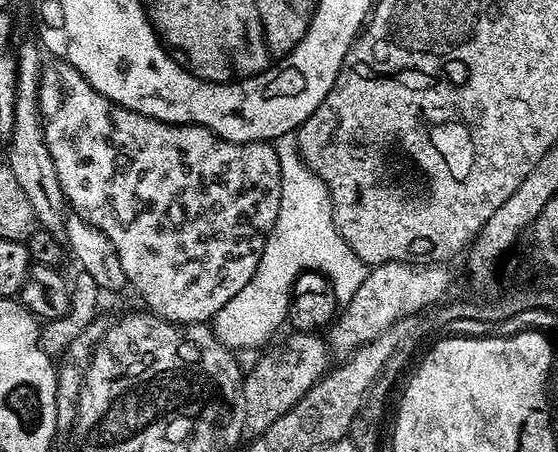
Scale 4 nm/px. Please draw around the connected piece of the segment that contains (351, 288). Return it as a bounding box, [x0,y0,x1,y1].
[213,133,369,351]

